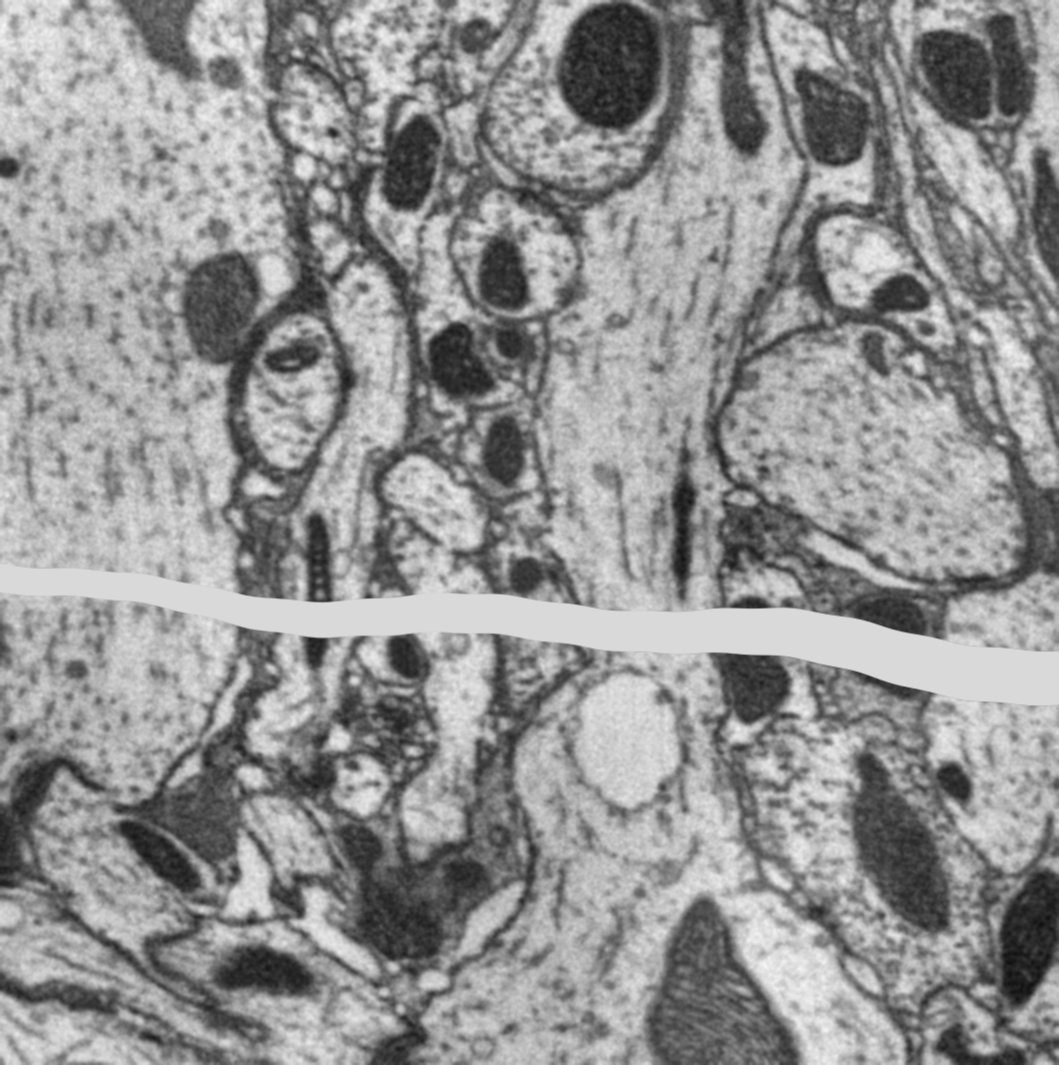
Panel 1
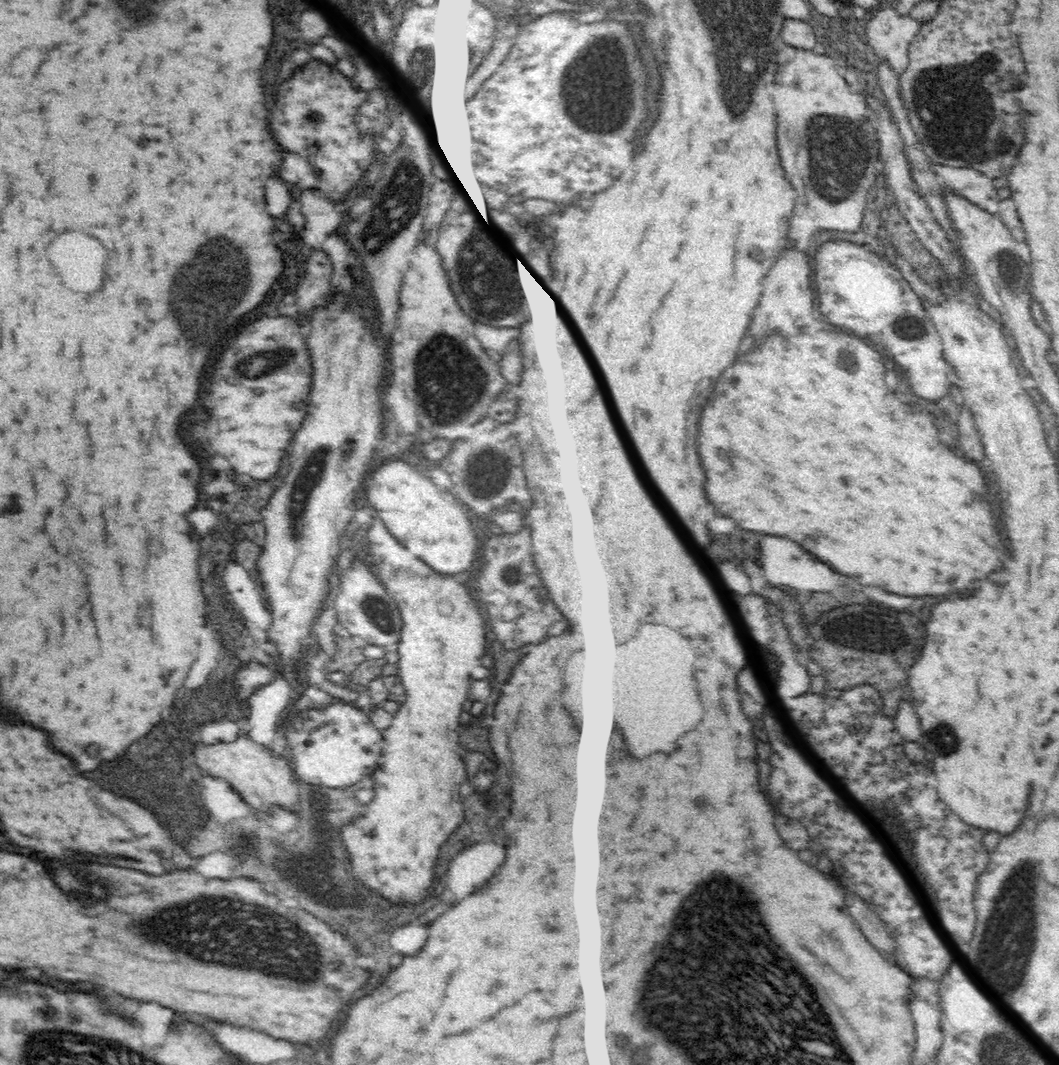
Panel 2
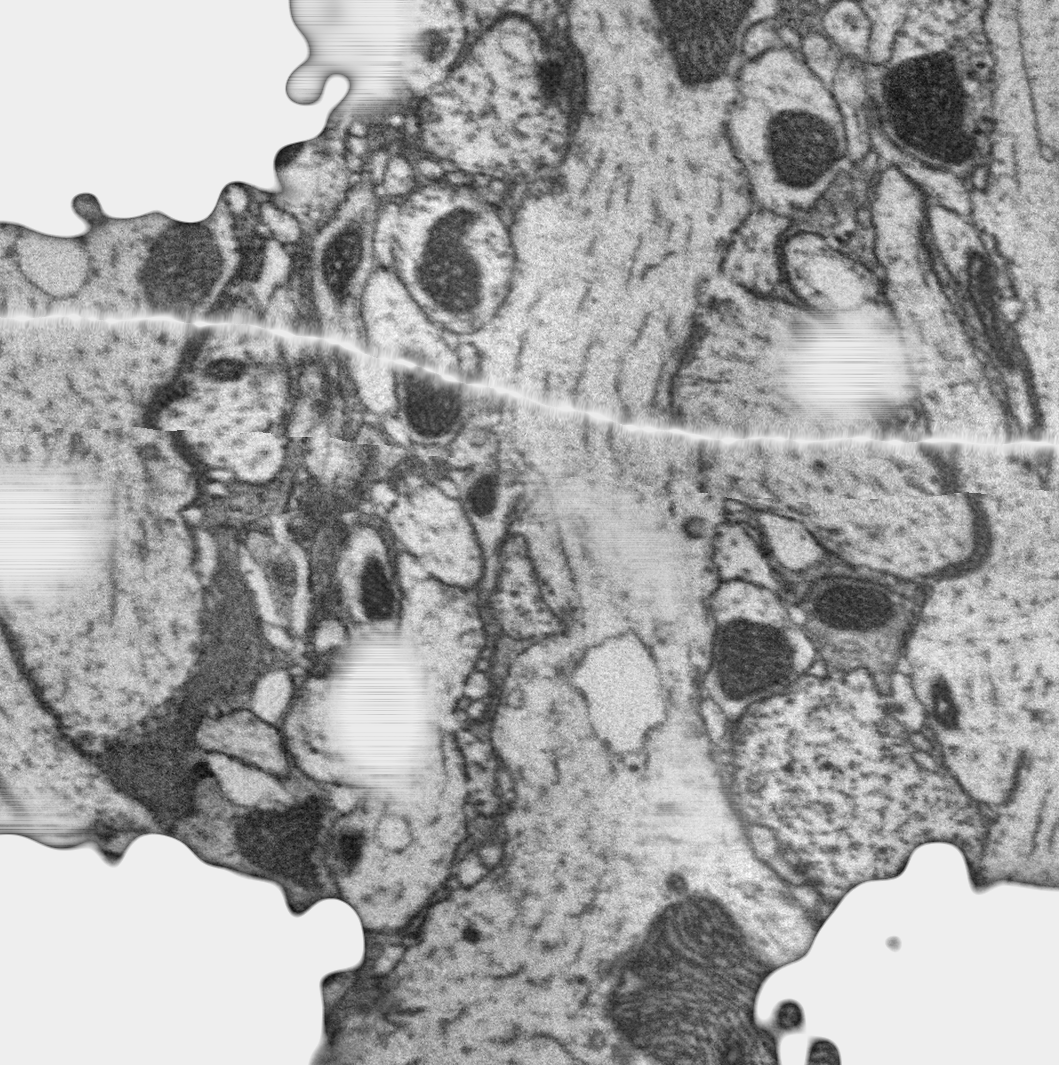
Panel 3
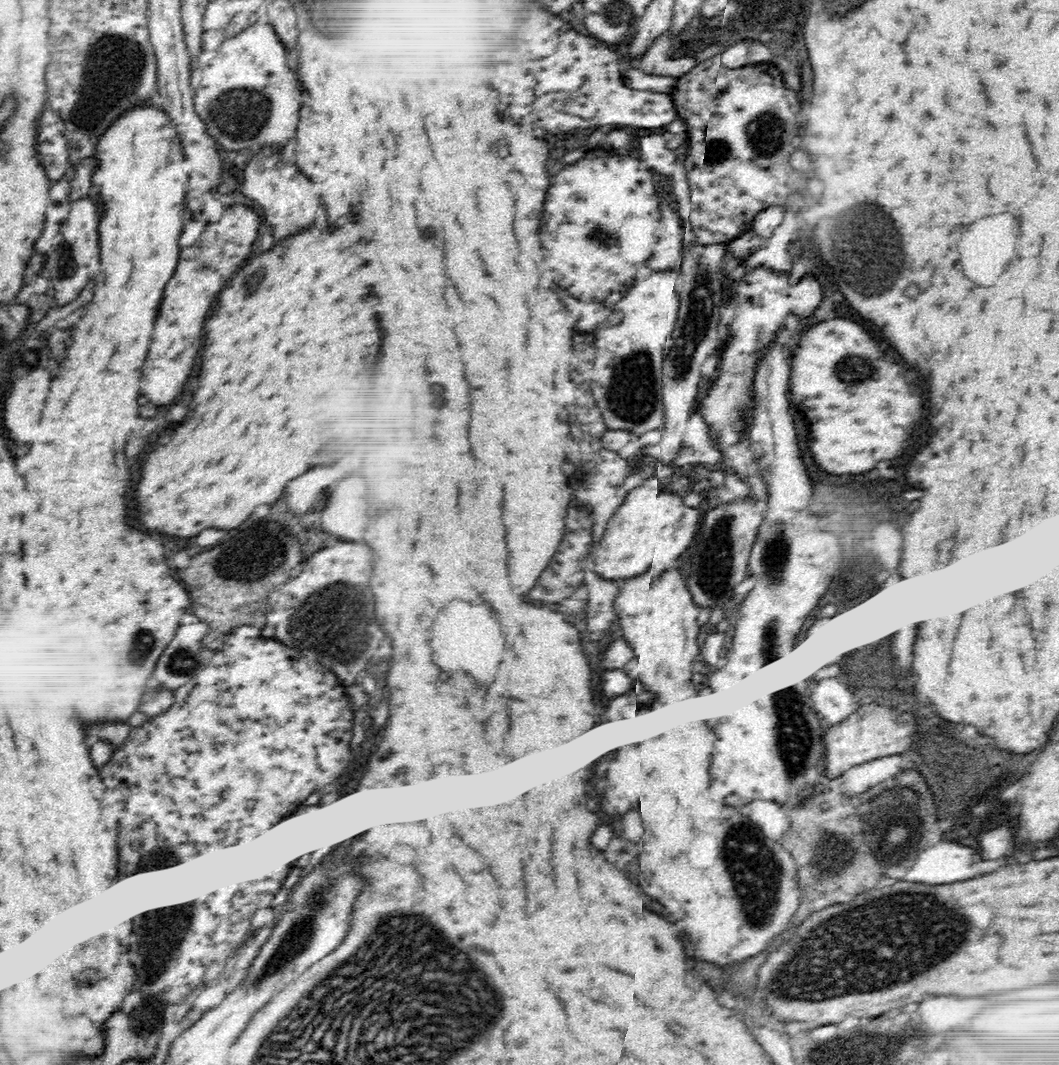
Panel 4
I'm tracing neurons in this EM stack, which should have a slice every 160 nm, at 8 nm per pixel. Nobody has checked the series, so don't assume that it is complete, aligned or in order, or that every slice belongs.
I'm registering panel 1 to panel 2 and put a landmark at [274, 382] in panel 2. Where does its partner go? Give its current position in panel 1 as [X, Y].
[279, 374]

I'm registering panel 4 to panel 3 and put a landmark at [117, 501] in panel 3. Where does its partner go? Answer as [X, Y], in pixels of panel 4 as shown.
[952, 490]

